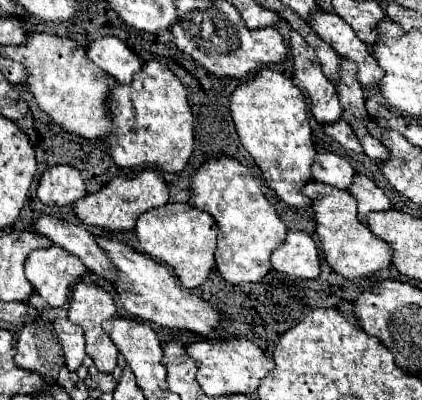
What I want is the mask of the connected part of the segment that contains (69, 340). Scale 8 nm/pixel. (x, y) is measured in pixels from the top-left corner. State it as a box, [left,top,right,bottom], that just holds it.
[55,320,85,372]

